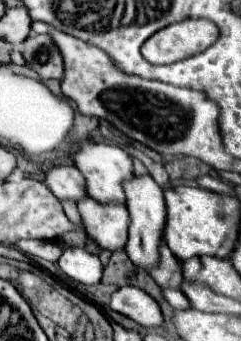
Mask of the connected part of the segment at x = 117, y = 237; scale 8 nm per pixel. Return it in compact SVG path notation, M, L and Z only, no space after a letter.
M84 197L78 203L86 233L102 249L114 253L126 249L130 213L122 205L100 205L92 197Z

